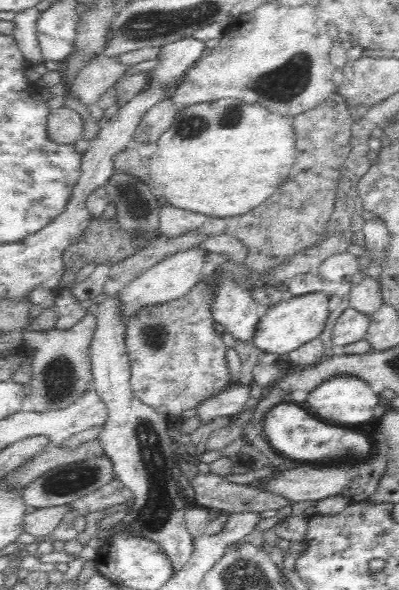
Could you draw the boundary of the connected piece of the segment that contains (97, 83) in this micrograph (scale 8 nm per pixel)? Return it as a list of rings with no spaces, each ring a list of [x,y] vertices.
[[[98,53],[89,60],[75,78],[74,86],[67,89],[84,106],[96,104],[100,97],[116,85],[116,80],[132,67]]]

